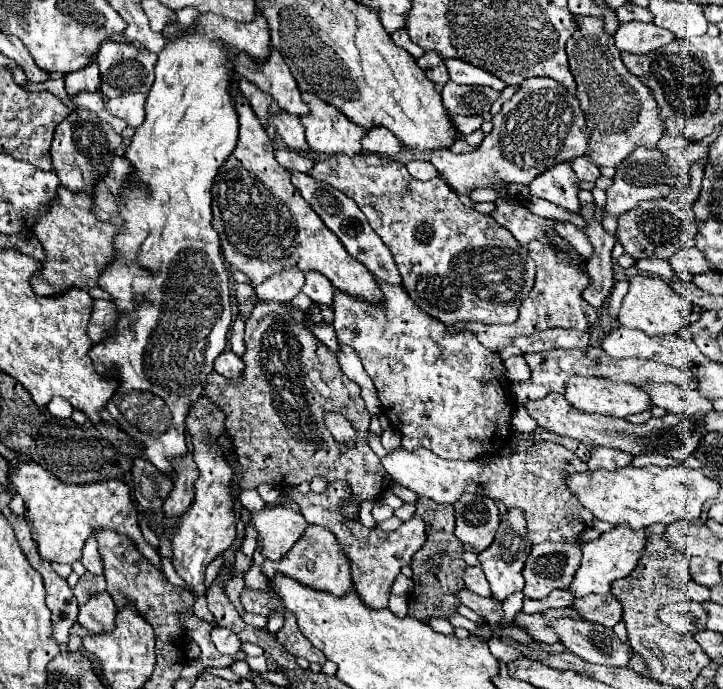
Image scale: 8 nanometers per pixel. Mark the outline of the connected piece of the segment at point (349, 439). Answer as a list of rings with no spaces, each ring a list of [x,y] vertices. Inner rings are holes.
[[[328,412],[324,422],[326,422],[326,428],[330,430],[330,434],[336,438],[336,442],[340,446],[346,446],[346,448],[354,448],[356,446],[356,430],[350,424],[350,420],[346,420],[338,412]]]

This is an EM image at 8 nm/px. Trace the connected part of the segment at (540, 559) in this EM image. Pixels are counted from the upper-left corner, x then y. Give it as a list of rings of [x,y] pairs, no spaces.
[[[566,542],[534,544],[522,570],[526,598],[544,598],[554,588],[570,586],[580,566],[580,546]]]

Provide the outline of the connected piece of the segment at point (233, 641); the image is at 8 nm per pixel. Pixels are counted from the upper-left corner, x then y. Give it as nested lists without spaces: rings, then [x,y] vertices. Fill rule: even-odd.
[[[216,626],[210,636],[212,636],[212,642],[214,642],[214,646],[216,646],[216,650],[220,654],[234,656],[240,650],[240,638],[232,630],[228,630],[228,628]]]

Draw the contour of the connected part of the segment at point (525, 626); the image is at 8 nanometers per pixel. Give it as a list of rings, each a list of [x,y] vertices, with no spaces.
[[[566,608],[566,610],[546,610],[542,614],[526,614],[526,612],[518,612],[516,614],[516,624],[526,632],[530,634],[534,640],[540,640],[540,642],[546,642],[546,644],[556,644],[558,642],[558,636],[554,632],[550,632],[548,628],[548,620],[550,618],[560,618],[560,616],[572,616],[572,618],[580,618],[572,608]]]

